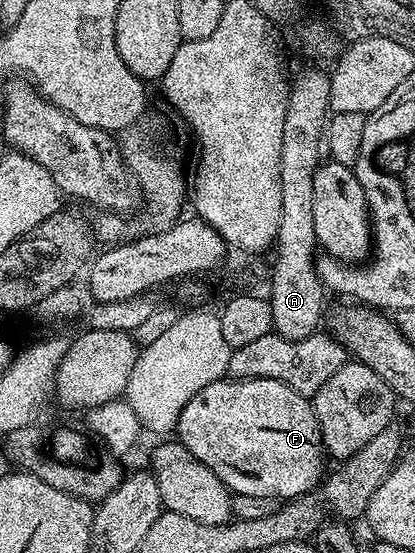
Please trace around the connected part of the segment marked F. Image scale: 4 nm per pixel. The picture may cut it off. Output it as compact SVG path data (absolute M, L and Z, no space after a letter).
M223 378L212 382L184 406L176 427L177 434L177 443L200 458L231 493L239 496L252 494L252 498L289 502L313 493L324 479L322 463L328 460L328 453L322 447L322 427L318 425L314 405L279 380Z

